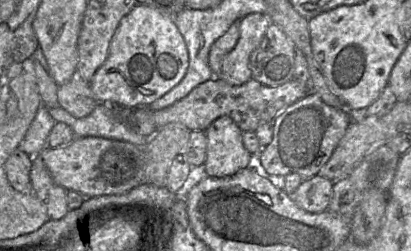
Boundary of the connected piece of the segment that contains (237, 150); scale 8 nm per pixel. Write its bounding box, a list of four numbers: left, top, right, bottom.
[204,116,256,176]

